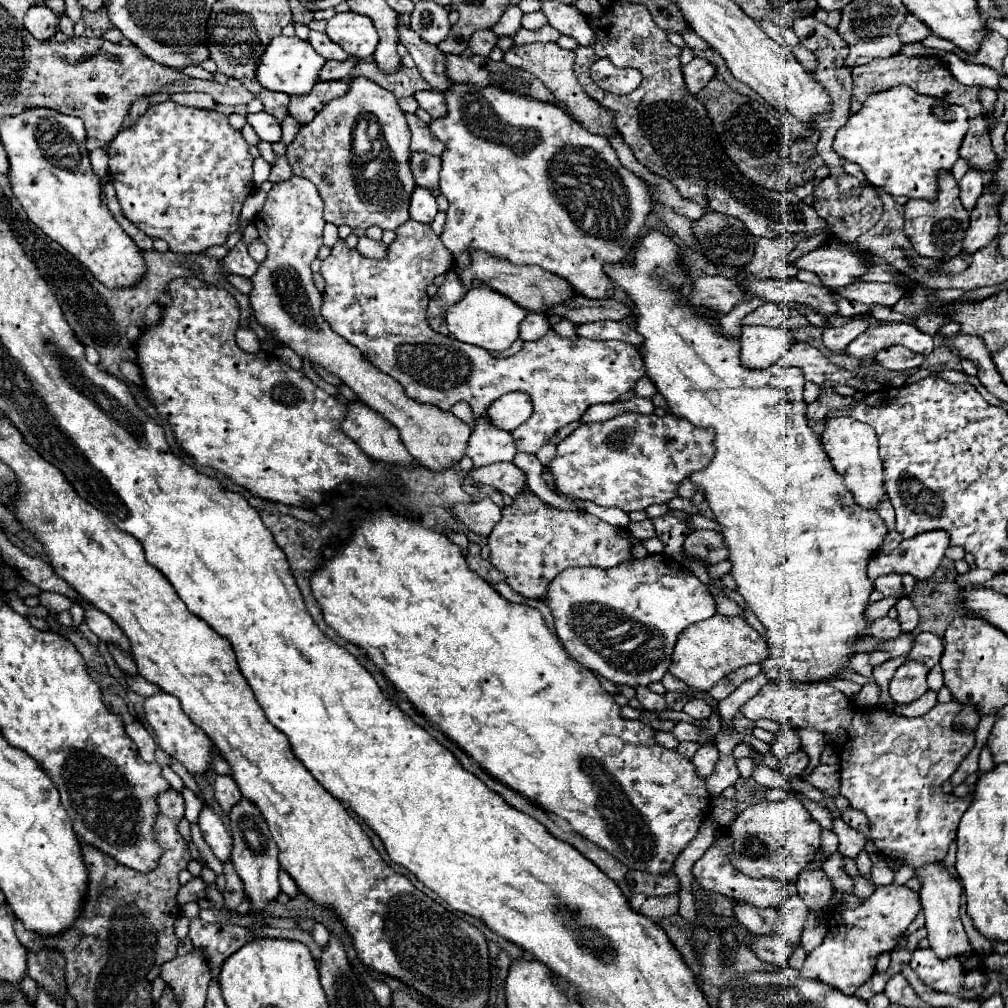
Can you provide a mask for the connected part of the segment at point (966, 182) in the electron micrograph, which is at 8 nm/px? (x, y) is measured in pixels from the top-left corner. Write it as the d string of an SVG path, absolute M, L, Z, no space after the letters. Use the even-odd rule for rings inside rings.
M970 168L964 178L960 180L960 200L962 200L962 206L966 210L972 210L976 206L976 200L980 198L984 190L984 176L982 172L976 172L974 168Z

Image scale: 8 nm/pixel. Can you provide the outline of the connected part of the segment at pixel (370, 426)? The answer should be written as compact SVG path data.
M354 400L348 402L346 418L340 422L340 428L346 436L350 436L370 458L412 466L414 458L406 452L400 432L384 420L378 412L368 408L366 404Z

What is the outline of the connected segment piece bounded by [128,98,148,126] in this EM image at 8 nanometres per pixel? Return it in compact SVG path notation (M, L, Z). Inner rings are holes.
M140 98L138 102L134 102L130 108L130 114L128 114L128 124L132 126L146 110L148 110L148 98Z

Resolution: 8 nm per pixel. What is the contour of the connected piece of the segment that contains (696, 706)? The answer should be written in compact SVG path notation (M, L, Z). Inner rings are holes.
M690 700L686 706L684 706L684 712L690 714L692 718L700 720L700 718L710 718L712 714L712 706L704 700Z

